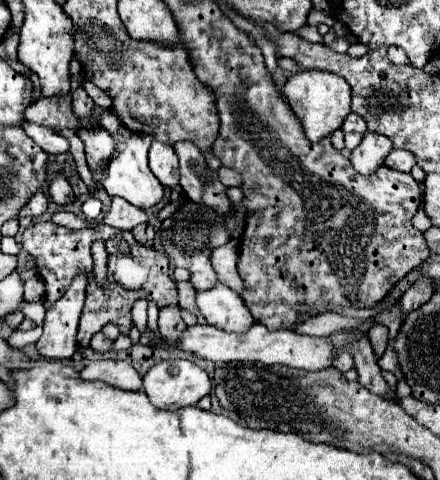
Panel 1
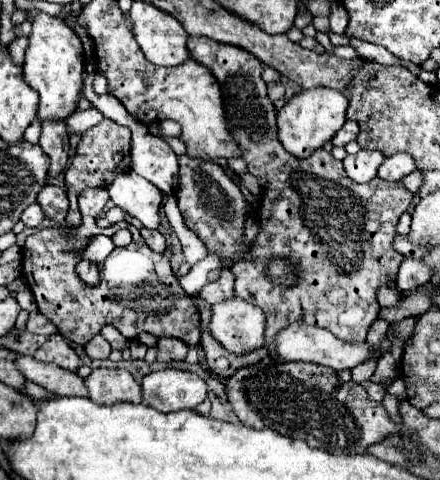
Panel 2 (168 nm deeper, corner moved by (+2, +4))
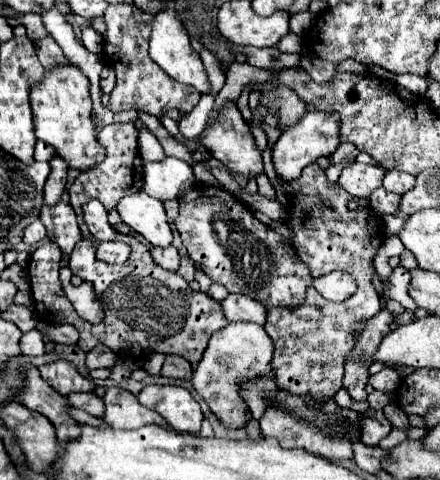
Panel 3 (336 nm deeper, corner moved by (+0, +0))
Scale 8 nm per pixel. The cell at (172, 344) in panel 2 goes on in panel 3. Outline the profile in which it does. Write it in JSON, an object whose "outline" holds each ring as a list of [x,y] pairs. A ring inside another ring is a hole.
{"outline":[[[168,354],[162,366],[162,376],[166,378],[180,378],[180,380],[190,380],[192,378],[192,368],[190,362],[180,358],[180,356],[172,356]]]}

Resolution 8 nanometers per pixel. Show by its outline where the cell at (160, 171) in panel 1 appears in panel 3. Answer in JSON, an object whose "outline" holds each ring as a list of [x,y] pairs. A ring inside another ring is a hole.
{"outline":[[[178,158],[144,162],[144,192],[160,202],[178,200],[196,186],[192,166]]]}

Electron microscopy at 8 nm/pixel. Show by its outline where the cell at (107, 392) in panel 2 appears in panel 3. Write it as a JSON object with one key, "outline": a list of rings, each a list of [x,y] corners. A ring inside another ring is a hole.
{"outline":[[[108,388],[104,404],[106,404],[104,422],[108,422],[112,428],[132,430],[132,428],[142,428],[144,424],[160,424],[162,428],[170,428],[160,414],[144,408],[138,402],[138,398],[128,390]]]}

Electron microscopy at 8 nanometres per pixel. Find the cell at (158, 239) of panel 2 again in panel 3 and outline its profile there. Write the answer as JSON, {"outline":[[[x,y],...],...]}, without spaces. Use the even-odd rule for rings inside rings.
{"outline":[[[170,246],[170,248],[152,248],[152,258],[164,270],[176,272],[180,268],[180,254],[174,246]]]}

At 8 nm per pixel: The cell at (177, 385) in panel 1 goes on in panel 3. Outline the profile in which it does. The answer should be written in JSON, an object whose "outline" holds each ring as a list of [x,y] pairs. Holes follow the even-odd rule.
{"outline":[[[146,386],[138,394],[138,402],[150,410],[156,410],[174,430],[198,434],[202,426],[200,404],[186,388],[180,386]]]}

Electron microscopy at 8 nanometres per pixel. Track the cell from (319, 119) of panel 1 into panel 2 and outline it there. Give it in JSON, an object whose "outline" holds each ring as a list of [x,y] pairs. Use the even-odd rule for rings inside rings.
{"outline":[[[332,88],[300,90],[290,100],[286,100],[286,104],[276,114],[278,138],[282,146],[296,158],[310,156],[324,142],[332,140],[332,136],[342,128],[342,124],[346,122],[346,108],[348,108],[348,100],[338,90]]]}

